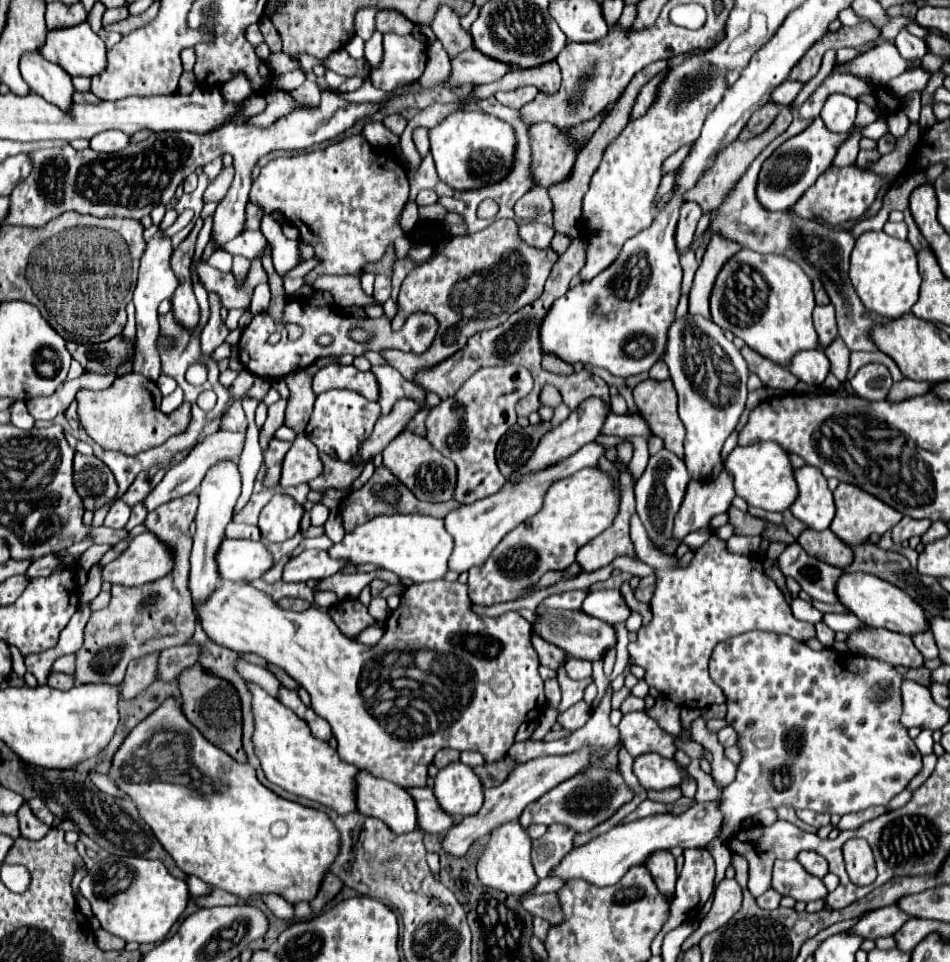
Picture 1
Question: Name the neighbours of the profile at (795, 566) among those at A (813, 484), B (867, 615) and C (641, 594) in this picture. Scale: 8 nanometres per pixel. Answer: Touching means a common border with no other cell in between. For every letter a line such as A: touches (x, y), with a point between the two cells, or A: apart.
A: apart
B: touches (834, 587)
C: apart

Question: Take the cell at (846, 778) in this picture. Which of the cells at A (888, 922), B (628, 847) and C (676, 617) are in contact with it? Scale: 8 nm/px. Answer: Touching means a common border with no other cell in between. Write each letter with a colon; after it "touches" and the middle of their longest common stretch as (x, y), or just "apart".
A: apart
B: touches (721, 818)
C: touches (734, 636)

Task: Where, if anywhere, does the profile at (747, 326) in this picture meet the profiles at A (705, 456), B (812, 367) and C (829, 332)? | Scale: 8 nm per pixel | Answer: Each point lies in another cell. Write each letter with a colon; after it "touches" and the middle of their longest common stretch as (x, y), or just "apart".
A: touches (716, 323)
B: touches (802, 350)
C: touches (814, 327)

